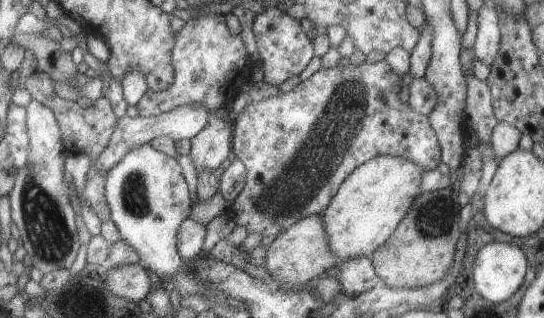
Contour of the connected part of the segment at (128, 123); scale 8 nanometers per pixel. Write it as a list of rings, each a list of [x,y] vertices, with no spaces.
[[[201,104],[181,105],[169,113],[161,115],[151,115],[137,118],[125,116],[120,118],[120,124],[117,124],[117,132],[113,136],[112,144],[103,152],[101,160],[97,160],[97,164],[101,164],[107,172],[110,172],[119,162],[122,162],[133,150],[153,142],[155,138],[161,136],[169,136],[173,141],[182,139],[193,139],[201,130],[207,127],[210,118],[209,110]]]

